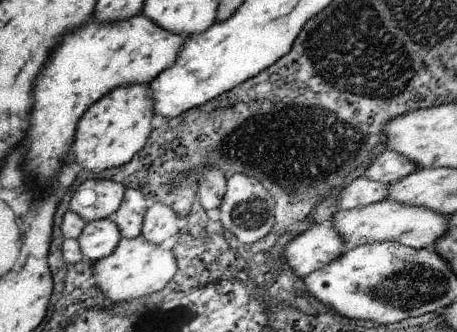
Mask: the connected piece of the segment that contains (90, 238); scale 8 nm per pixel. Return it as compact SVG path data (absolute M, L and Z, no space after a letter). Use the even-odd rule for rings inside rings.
M108 217L108 219L102 219L102 221L86 223L76 241L80 245L80 253L90 263L96 263L96 261L112 255L112 251L120 243L120 239L122 237L120 237L118 225L112 221L112 217Z

